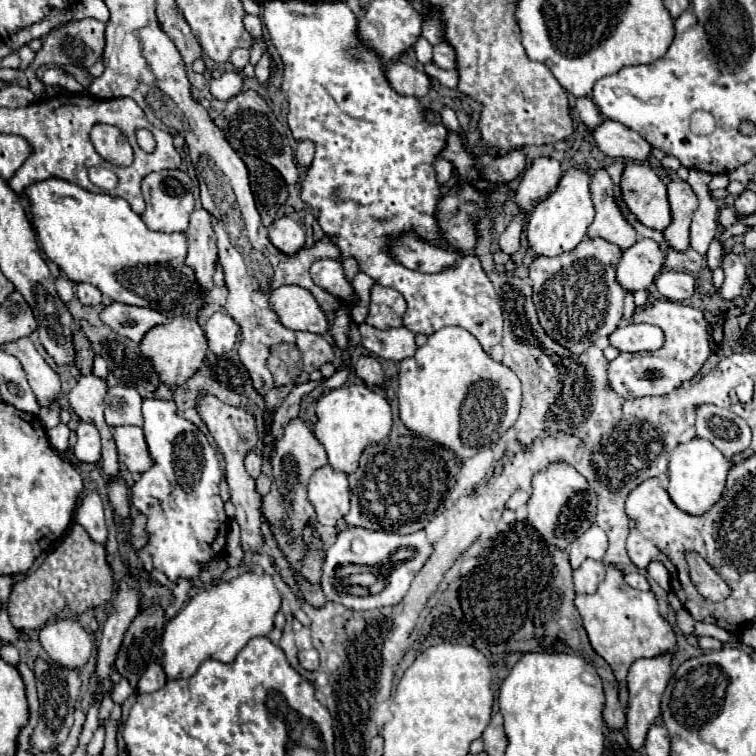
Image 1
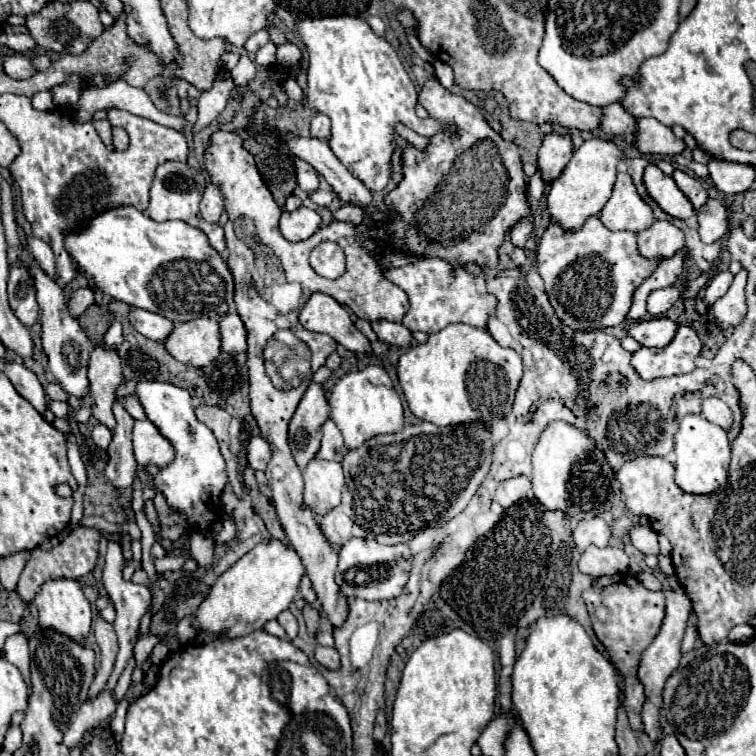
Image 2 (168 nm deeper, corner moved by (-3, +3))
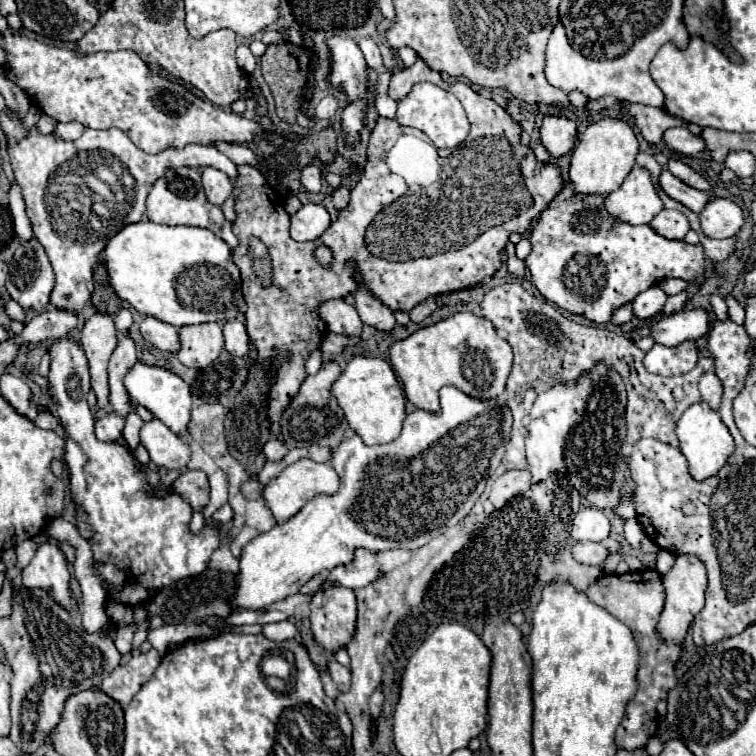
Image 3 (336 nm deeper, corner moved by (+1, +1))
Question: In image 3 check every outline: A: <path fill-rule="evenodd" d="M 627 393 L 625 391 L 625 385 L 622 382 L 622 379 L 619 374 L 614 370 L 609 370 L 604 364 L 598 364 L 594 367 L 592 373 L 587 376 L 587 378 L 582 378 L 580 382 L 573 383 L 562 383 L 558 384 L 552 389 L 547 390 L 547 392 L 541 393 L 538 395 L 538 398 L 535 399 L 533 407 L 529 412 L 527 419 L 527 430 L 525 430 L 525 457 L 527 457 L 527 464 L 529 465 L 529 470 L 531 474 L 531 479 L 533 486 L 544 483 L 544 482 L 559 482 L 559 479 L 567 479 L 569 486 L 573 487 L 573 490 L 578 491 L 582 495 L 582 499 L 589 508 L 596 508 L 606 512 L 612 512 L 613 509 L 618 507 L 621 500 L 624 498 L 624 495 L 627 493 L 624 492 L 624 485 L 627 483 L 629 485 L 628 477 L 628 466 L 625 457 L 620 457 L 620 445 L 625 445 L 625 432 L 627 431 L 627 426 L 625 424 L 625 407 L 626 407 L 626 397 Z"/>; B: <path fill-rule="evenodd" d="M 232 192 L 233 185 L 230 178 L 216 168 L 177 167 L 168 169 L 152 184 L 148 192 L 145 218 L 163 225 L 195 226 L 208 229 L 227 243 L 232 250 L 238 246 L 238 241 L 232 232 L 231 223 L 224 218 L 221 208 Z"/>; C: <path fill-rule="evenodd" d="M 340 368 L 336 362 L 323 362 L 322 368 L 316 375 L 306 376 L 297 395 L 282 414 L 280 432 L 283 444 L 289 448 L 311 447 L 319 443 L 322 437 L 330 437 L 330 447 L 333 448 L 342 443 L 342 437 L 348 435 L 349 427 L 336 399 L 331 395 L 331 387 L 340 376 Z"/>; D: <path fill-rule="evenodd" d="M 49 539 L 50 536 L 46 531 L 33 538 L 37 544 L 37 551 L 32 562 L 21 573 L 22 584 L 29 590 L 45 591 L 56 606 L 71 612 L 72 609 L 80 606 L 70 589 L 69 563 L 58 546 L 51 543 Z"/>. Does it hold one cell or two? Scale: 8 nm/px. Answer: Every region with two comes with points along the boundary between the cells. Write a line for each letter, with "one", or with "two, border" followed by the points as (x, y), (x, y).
A: one
B: two, border (200, 169), (200, 181), (204, 197), (213, 205), (220, 207)
C: one
D: one

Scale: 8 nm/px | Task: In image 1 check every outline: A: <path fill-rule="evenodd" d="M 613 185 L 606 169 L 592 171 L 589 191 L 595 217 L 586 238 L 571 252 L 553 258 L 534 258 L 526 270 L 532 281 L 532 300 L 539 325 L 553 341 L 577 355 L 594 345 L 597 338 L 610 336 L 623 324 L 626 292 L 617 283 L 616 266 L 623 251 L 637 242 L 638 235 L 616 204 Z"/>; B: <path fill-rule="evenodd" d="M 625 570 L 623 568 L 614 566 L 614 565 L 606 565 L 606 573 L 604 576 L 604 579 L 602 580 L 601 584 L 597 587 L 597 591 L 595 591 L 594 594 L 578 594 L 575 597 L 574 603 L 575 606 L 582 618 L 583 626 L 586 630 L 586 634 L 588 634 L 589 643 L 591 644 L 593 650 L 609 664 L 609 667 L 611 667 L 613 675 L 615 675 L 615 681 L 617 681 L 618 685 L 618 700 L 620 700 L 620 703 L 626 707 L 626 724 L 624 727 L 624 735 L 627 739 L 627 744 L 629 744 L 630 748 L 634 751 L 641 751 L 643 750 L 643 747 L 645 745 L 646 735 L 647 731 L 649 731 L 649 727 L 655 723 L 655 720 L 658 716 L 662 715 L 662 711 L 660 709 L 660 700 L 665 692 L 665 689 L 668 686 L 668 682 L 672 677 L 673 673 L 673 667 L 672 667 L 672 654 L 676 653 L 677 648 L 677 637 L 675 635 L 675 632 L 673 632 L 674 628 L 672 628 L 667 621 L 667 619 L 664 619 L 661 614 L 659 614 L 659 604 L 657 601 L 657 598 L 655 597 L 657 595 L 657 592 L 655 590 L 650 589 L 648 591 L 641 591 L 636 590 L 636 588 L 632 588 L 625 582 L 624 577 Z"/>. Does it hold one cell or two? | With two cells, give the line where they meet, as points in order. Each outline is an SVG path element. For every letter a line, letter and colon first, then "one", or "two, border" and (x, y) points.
A: two, border (586, 237), (604, 239), (614, 243), (622, 251)
B: two, border (671, 654), (663, 652), (653, 657), (640, 657), (629, 667), (626, 676), (626, 706)

